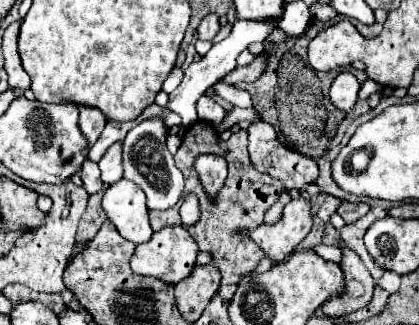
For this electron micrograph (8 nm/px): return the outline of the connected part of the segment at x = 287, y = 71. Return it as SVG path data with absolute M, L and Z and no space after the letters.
M312 20L306 32L298 38L290 38L282 30L272 32L264 42L266 46L270 46L266 48L268 56L266 56L264 74L252 84L238 84L238 88L248 90L252 94L254 108L262 114L262 120L270 122L288 146L312 158L318 158L328 150L328 144L336 134L336 128L344 120L344 112L340 112L328 100L328 88L338 72L336 70L316 72L312 70L312 66L308 66L308 60L306 60L306 48L310 40L316 36L314 32L318 32L320 28L326 28L328 24L330 22Z

